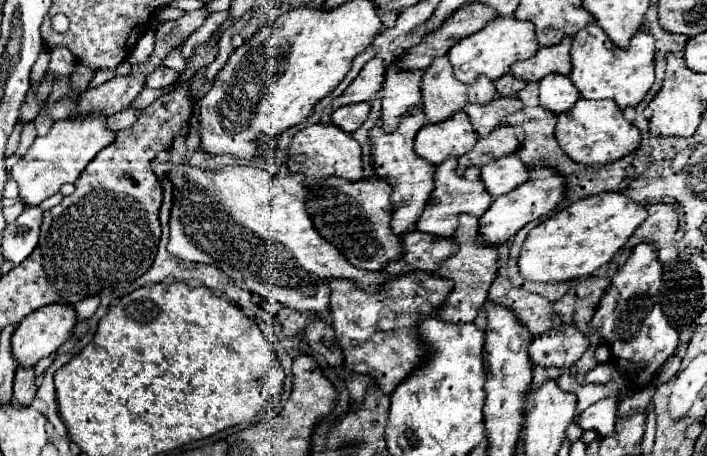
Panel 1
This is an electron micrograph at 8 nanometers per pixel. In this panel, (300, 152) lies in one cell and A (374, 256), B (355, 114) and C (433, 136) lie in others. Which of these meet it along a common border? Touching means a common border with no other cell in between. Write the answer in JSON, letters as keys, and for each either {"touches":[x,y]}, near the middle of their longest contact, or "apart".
{"A":{"touches":[344,177]},"B":{"touches":[341,128]},"C":"apart"}

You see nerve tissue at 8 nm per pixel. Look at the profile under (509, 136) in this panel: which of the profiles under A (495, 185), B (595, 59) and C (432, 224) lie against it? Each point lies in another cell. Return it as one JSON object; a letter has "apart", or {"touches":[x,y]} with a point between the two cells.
{"A":{"touches":[496,159]},"B":"apart","C":{"touches":[466,168]}}

